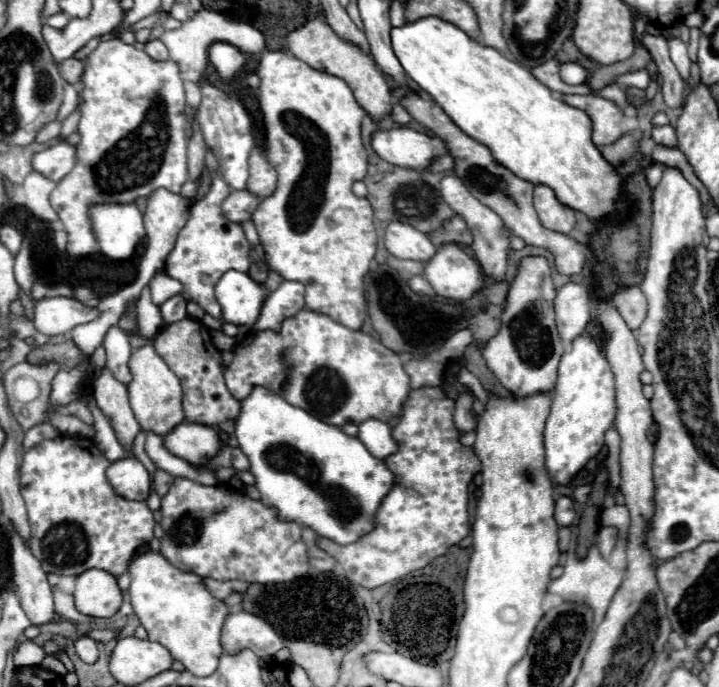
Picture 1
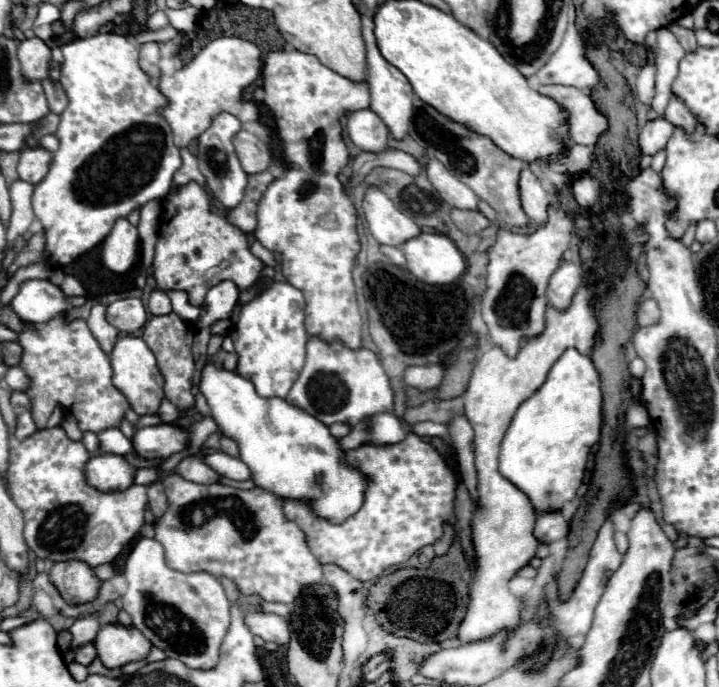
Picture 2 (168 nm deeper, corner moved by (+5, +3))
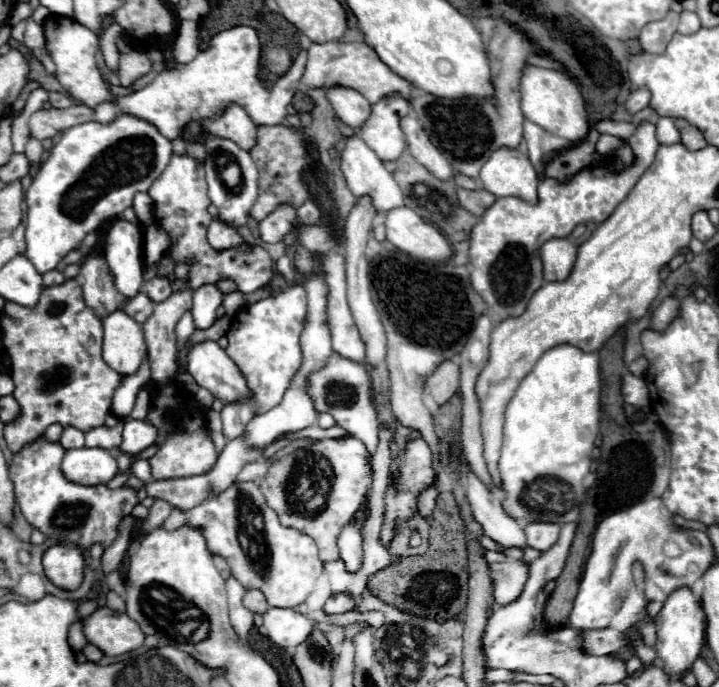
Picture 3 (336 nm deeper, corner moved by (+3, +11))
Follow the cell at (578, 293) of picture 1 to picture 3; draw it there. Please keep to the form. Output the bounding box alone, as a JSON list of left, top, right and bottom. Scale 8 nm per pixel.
[540,238,576,282]

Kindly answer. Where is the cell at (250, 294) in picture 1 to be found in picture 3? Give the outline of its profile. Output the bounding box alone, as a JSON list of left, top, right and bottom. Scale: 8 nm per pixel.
[192,284,224,330]

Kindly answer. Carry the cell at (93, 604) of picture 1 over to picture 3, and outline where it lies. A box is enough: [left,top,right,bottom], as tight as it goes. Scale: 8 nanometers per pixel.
[44,544,84,590]

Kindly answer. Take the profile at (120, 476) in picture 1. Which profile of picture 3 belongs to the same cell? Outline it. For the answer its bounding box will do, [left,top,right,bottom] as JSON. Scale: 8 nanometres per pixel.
[62,448,118,484]

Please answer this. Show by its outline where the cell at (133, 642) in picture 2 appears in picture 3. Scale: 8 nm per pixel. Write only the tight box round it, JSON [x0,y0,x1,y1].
[84,608,144,656]

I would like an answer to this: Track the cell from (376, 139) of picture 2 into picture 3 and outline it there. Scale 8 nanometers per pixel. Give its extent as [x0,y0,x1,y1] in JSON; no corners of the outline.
[326,86,372,130]

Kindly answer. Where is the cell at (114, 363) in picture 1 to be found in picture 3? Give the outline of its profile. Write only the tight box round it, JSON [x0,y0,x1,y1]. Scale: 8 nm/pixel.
[80,252,120,318]

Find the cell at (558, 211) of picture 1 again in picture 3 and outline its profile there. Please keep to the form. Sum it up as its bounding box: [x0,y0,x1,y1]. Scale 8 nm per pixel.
[478,150,538,204]

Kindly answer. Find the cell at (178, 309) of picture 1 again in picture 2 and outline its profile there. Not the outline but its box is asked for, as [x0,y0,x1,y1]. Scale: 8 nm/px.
[148,290,172,316]

